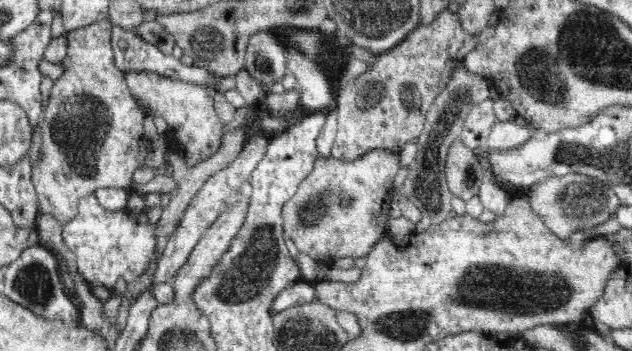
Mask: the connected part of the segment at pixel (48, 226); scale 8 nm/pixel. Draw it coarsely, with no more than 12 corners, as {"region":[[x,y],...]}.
{"region":[[39,213],[35,226],[39,244],[66,259],[74,276],[78,266],[63,241],[63,225]]}

